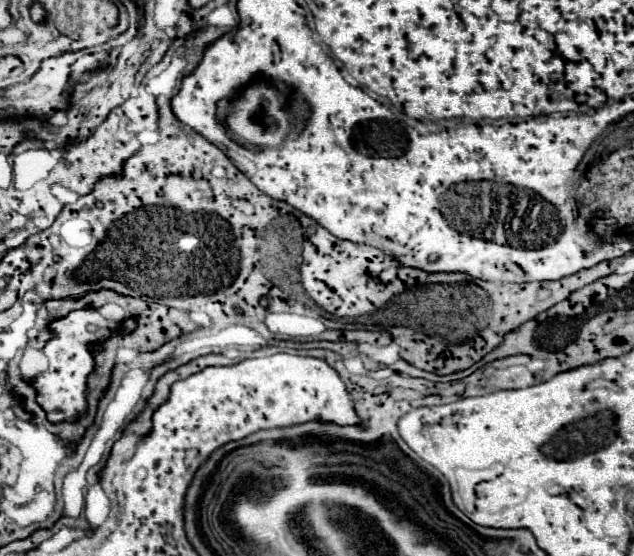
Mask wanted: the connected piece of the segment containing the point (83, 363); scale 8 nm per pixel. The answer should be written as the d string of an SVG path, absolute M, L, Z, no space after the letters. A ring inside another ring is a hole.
M84 309L72 311L68 317L50 323L50 331L54 333L54 339L50 339L44 347L44 353L50 359L50 367L46 375L34 377L34 387L38 389L38 403L48 411L50 421L74 421L86 411L86 377L94 369L94 357L88 345L104 341L116 329L110 329L106 325L106 319L100 317L98 311ZM90 325L98 329L90 331Z

